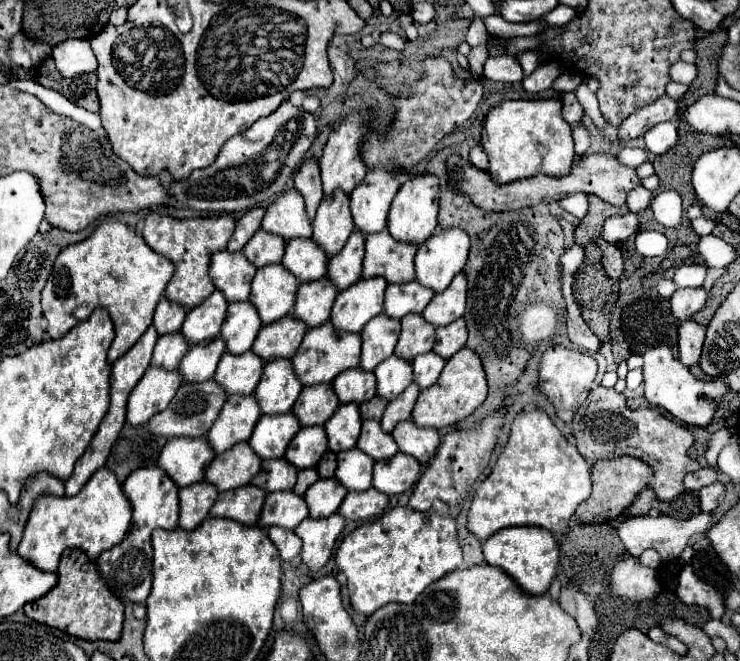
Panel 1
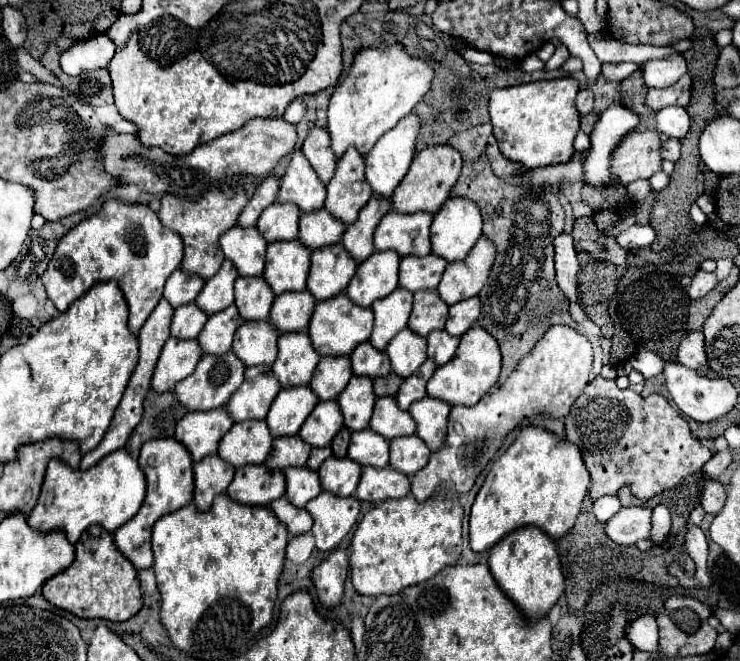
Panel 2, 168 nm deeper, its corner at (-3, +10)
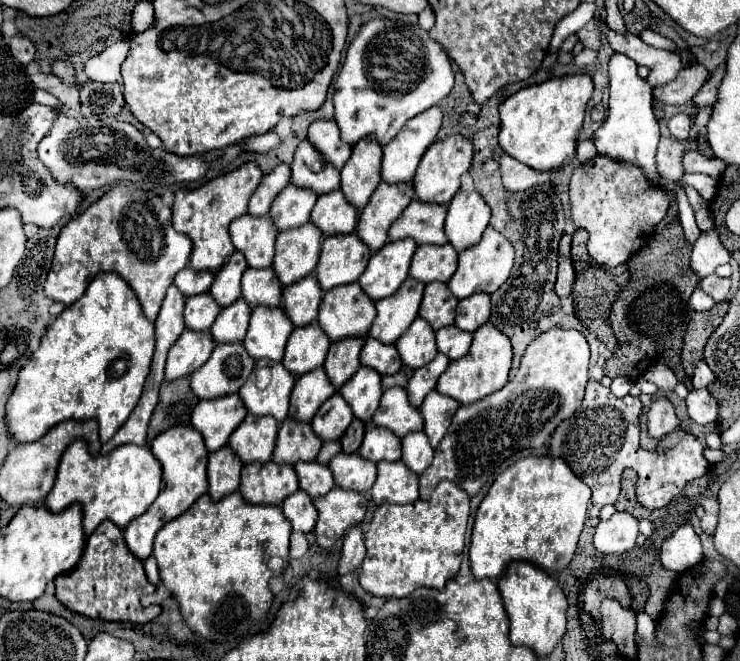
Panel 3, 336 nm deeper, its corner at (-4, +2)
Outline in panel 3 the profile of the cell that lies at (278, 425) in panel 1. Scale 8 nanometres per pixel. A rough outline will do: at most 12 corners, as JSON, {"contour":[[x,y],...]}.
{"contour":[[323,367],[297,379],[289,417],[311,421],[335,393]]}

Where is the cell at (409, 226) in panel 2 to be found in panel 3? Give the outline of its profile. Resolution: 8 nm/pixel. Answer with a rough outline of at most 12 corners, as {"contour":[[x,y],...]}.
{"contour":[[411,201],[389,241],[443,245],[447,207]]}

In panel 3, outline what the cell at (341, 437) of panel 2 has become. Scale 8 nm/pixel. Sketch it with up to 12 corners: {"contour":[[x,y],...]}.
{"contour":[[353,419],[341,437],[343,453],[357,453],[365,425]]}

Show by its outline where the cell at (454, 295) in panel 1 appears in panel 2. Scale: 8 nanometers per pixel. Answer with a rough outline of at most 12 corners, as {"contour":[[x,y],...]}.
{"contour":[[480,237],[438,285],[448,305],[478,295],[492,273],[496,245]]}

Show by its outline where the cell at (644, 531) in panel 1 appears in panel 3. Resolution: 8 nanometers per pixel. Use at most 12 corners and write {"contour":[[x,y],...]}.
{"contour":[[629,513],[599,521],[595,547],[627,553],[639,537],[639,521]]}

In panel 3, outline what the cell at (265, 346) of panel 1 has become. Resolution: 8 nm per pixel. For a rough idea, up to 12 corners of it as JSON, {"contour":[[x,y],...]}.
{"contour":[[315,277],[283,289],[295,327],[317,319],[323,291]]}

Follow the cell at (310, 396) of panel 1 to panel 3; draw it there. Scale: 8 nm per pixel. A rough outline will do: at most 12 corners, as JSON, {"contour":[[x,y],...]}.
{"contour":[[359,337],[331,343],[323,369],[335,391],[361,367]]}

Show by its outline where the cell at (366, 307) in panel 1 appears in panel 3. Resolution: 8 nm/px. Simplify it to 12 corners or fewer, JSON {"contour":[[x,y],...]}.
{"contour":[[415,241],[371,255],[359,285],[385,299],[407,279]]}

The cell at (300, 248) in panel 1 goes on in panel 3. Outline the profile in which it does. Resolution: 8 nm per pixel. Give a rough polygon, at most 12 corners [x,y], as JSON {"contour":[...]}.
{"contour":[[343,193],[321,195],[311,223],[323,237],[355,231],[357,211]]}

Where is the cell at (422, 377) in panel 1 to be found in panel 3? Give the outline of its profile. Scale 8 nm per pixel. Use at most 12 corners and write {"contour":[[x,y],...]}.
{"contour":[[453,325],[437,331],[437,351],[451,361],[467,355],[471,333]]}

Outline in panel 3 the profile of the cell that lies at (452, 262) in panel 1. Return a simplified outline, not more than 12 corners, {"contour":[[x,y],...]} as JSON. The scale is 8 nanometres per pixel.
{"contour":[[477,191],[457,193],[445,235],[457,253],[481,241],[489,207]]}

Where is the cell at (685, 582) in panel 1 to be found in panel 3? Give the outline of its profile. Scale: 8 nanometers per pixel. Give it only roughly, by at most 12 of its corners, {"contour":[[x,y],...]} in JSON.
{"contour":[[691,523],[681,525],[659,553],[677,575],[703,563],[703,545]]}

